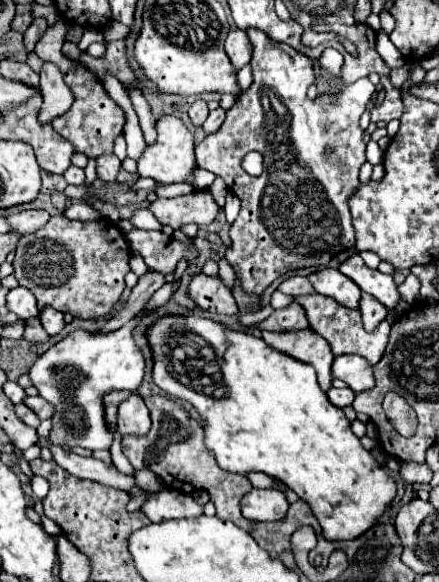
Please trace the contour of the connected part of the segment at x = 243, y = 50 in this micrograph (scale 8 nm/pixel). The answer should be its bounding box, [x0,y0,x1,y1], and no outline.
[225,30,253,70]

